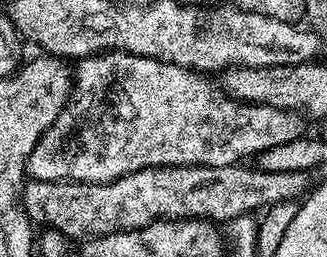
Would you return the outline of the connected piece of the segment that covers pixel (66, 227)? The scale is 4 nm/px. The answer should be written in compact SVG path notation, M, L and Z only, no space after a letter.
M232 164L144 168L105 184L30 179L24 185L20 201L34 225L54 228L66 238L92 238L135 230L156 220L228 222L260 213L284 200L297 200L310 187L310 177L303 172L264 172L256 166L245 167Z

